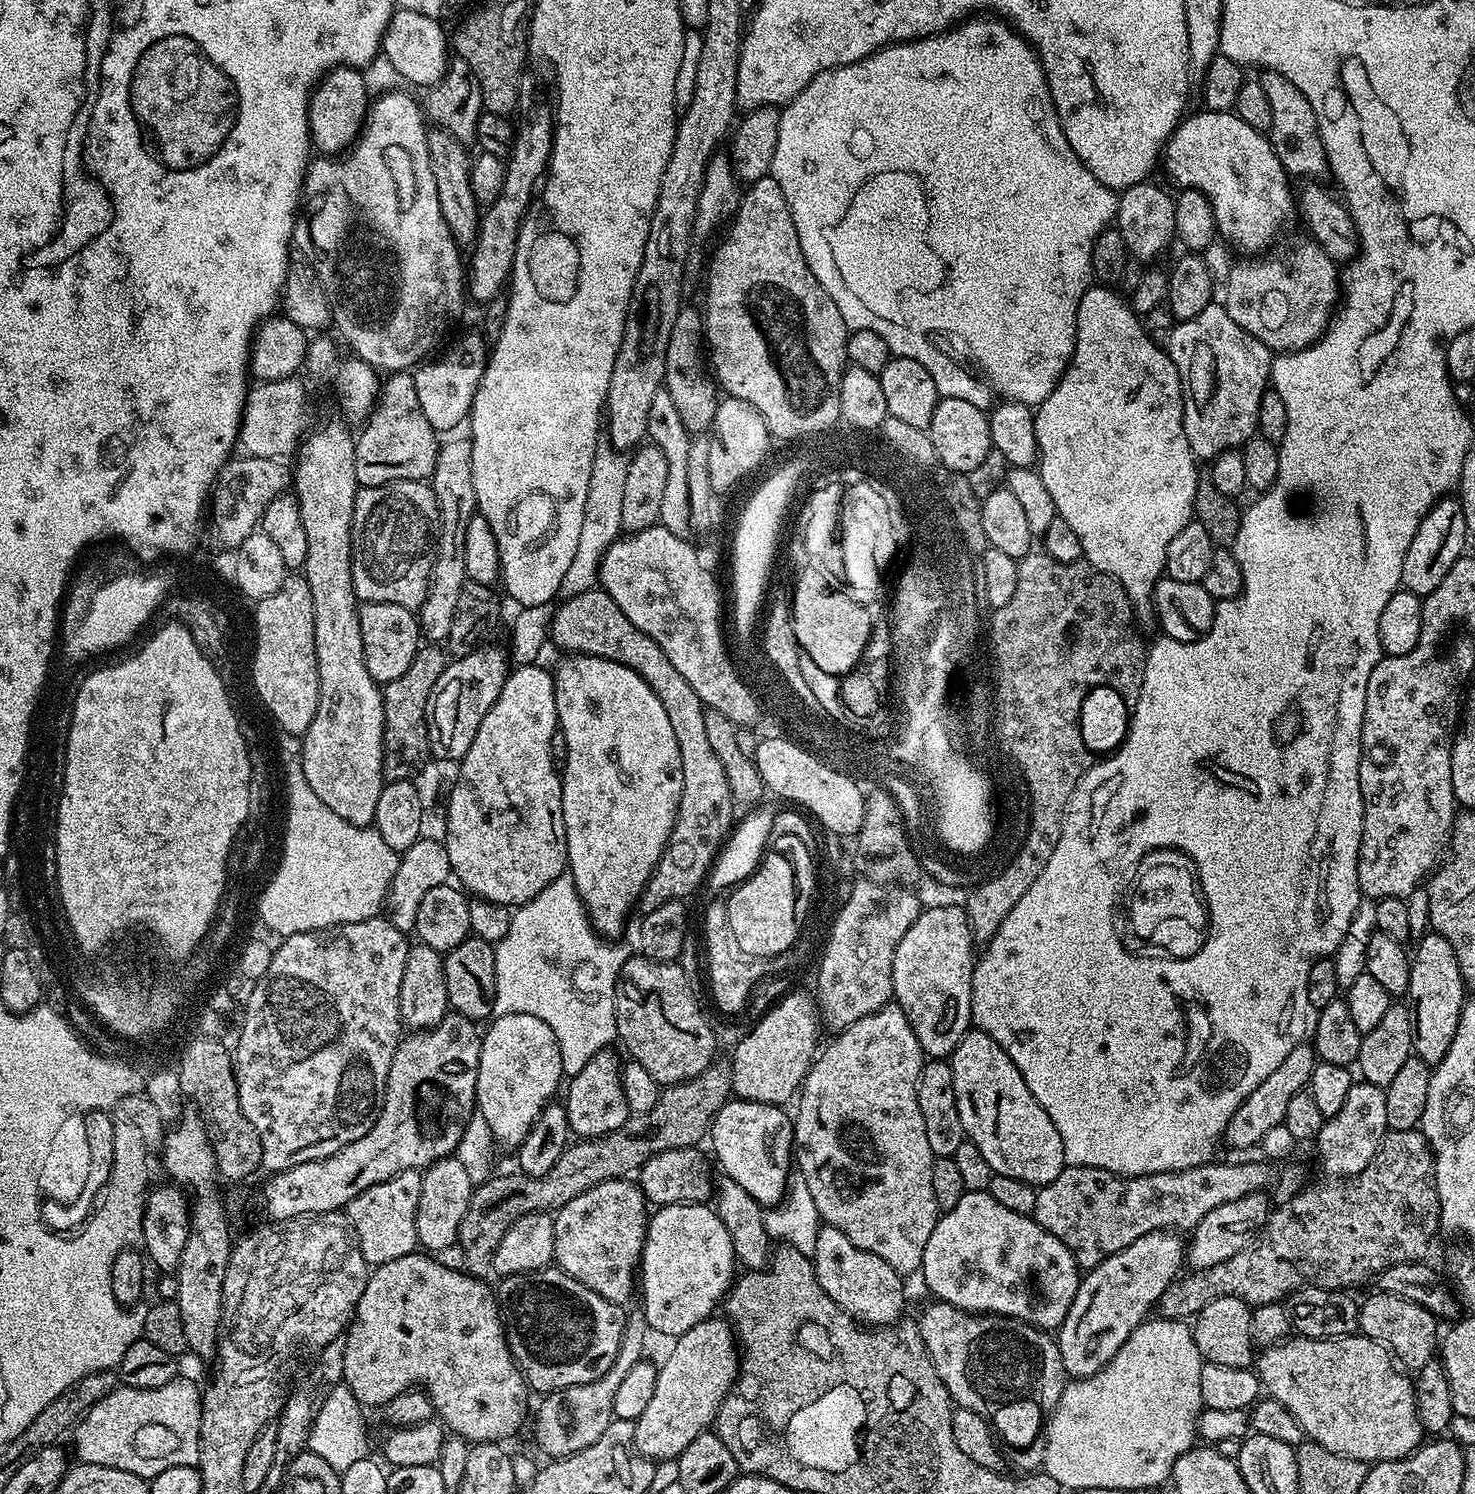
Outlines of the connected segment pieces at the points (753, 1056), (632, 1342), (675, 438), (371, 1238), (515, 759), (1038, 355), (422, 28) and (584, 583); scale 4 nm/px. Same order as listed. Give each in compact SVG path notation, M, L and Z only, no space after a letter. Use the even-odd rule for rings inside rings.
M791 992L781 995L737 1042L730 1055L733 1097L784 1106L799 1093L804 1075L818 1055L816 1035L822 1032L822 1024L815 999L809 993L807 996L804 992Z
M636 1310L633 1316L631 1313L624 1322L624 1333L622 1334L618 1354L614 1358L610 1370L606 1370L606 1374L602 1374L602 1378L598 1378L594 1382L563 1388L557 1392L549 1392L541 1399L544 1401L541 1402L540 1409L536 1412L536 1444L548 1455L548 1458L572 1456L576 1452L586 1450L586 1446L594 1446L594 1442L598 1442L598 1438L602 1438L602 1434L606 1434L606 1426L610 1426L610 1422L614 1418L612 1411L614 1410L614 1397L618 1386L624 1381L626 1374L630 1374L630 1369L639 1360L645 1359L644 1335L649 1335L649 1332L650 1329L648 1323L644 1320L643 1311Z
M665 390L654 394L650 411L646 414L646 426L648 427L647 439L665 455L667 465L666 487L662 493L659 523L666 530L670 530L671 534L687 537L688 531L692 532L694 528L690 510L690 490L686 482L686 457L690 454L692 436L682 424L681 415L678 414L674 401Z
M406 1170L386 1182L378 1182L348 1203L346 1215L352 1226L358 1251L369 1266L394 1262L406 1254L417 1251L416 1227L418 1194L422 1194L422 1175L417 1170Z
M535 663L516 666L509 671L502 694L498 694L494 706L490 706L486 718L482 718L482 726L478 726L470 750L466 750L464 759L459 761L460 773L451 785L449 792L452 793L446 796L448 830L442 843L450 858L451 875L473 897L505 906L530 902L542 894L554 878L565 875L568 867L562 776L553 766L550 754L550 737L558 730L556 682L549 669L547 672L540 667Z
M969 18L949 28L947 32L938 32L934 36L923 36L920 40L889 44L887 48L882 48L879 52L871 52L869 56L858 62L843 64L841 68L834 68L830 72L818 74L789 104L783 105L778 126L778 147L774 150L774 162L770 175L776 179L778 186L782 186L782 194L786 194L786 206L790 206L790 214L794 218L794 230L798 230L798 242L802 246L802 254L806 258L814 278L818 278L822 290L826 290L826 294L830 294L830 298L834 298L834 306L838 306L838 310L842 314L842 322L846 322L848 329L853 332L874 330L874 334L879 334L882 337L882 342L886 342L892 356L905 356L914 358L914 362L922 362L922 366L926 366L926 371L930 373L930 378L934 378L934 386L939 390L941 397L966 398L966 402L974 402L974 406L982 409L987 409L993 403L991 390L970 369L963 368L950 353L943 352L939 342L936 341L936 335L953 336L954 339L968 344L969 354L976 359L977 366L1000 387L1000 392L1004 395L1001 397L1005 401L1017 400L1020 404L1039 406L1054 391L1056 384L1064 376L1068 363L1072 361L1072 355L1076 349L1078 306L1082 294L1086 294L1086 290L1094 280L1092 275L1094 242L1100 237L1100 233L1115 221L1118 196L1113 189L1098 182L1098 178L1094 178L1094 174L1090 174L1090 170L1086 170L1086 166L1078 158L1078 154L1074 154L1074 150L1070 150L1070 142L1066 142L1066 134L1060 125L1054 98L1050 94L1048 79L1044 77L1044 68L1040 65L1040 58L1031 44L1015 28L999 18Z
M397 7L386 26L382 55L402 74L409 85L417 84L421 90L437 84L444 76L450 63L450 40L444 36L443 23L429 16L418 14L414 10ZM449 52L449 56L448 56Z
M611 446L597 447L590 470L590 488L586 490L586 510L582 514L582 530L578 537L578 551L574 562L566 570L560 586L563 597L576 596L591 591L599 581L599 568L607 548L621 535L622 494L625 493L629 457Z

